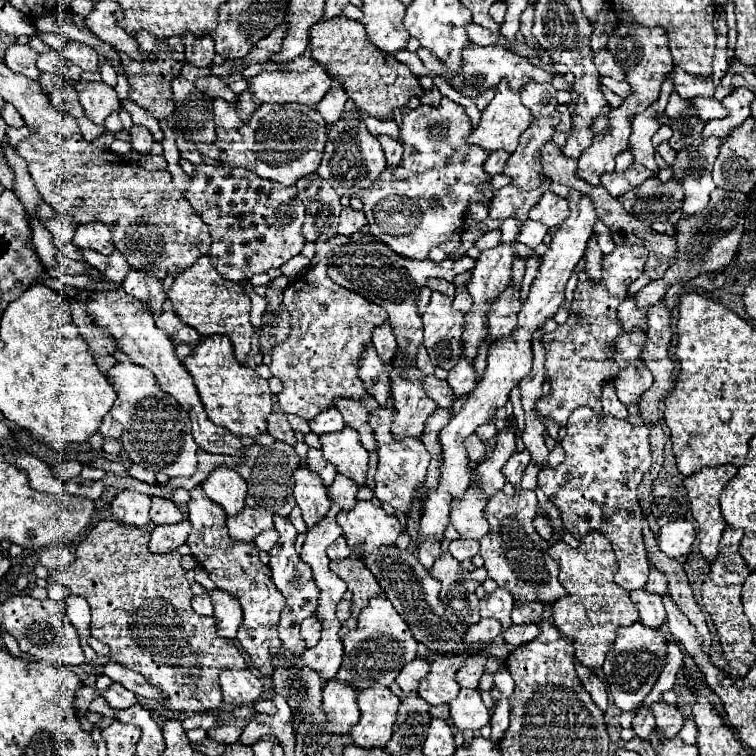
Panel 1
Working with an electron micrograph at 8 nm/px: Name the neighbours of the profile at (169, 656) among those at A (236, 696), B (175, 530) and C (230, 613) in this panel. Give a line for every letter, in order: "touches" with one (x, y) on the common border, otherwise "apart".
A: touches (219, 680)
B: touches (155, 552)
C: touches (219, 634)

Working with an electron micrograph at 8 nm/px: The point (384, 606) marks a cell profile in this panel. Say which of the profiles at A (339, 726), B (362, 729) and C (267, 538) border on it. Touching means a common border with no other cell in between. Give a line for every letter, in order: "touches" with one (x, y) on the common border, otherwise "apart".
A: touches (345, 684)
B: touches (374, 686)
C: apart

